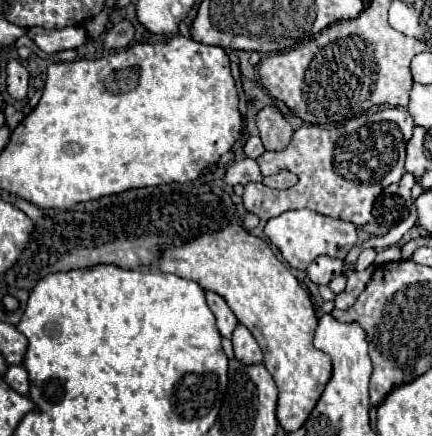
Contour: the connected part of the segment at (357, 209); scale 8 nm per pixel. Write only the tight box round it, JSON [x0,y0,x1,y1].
[243,107,413,225]

